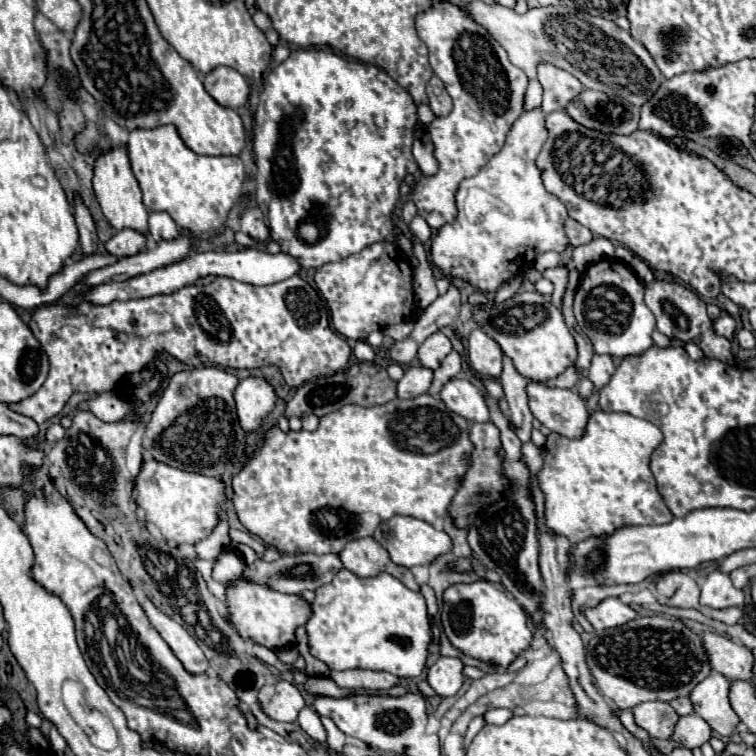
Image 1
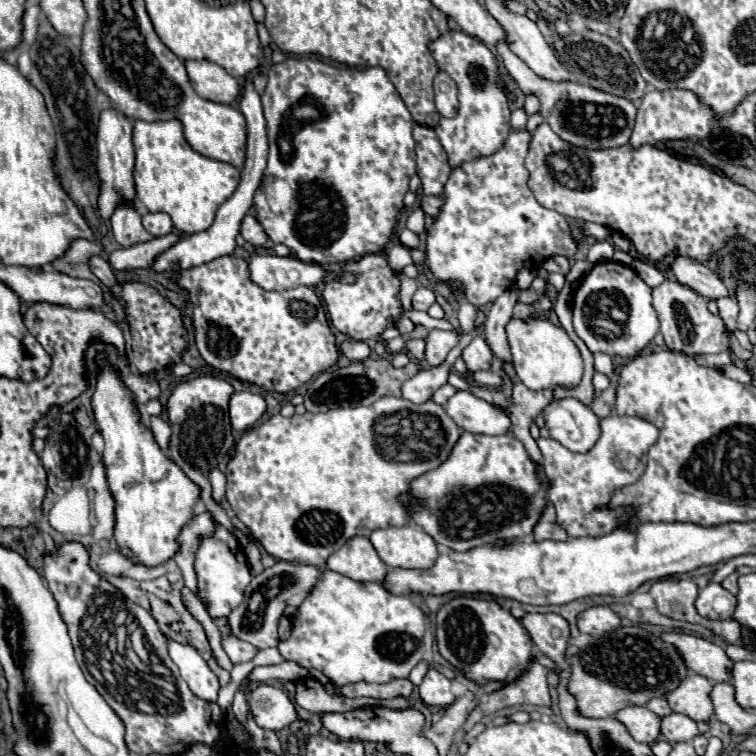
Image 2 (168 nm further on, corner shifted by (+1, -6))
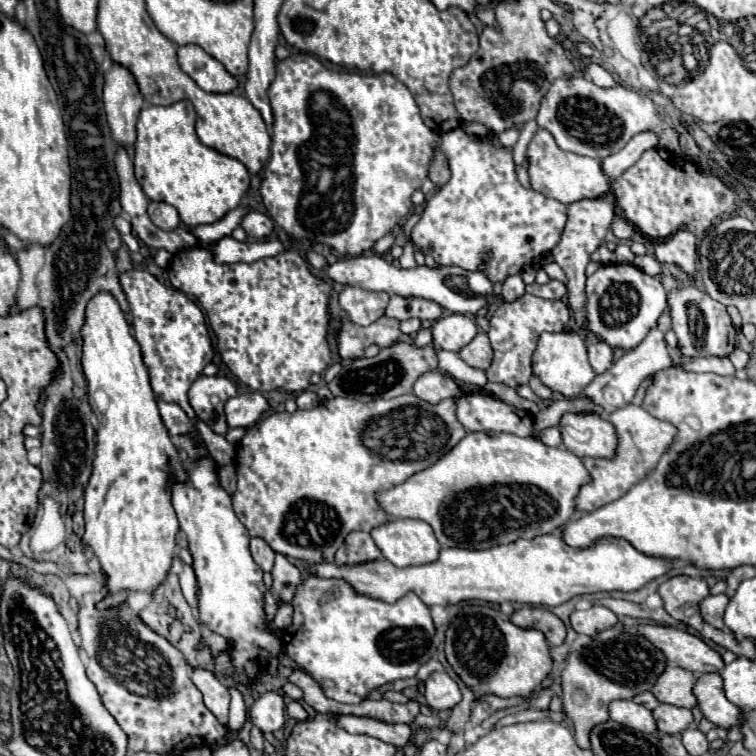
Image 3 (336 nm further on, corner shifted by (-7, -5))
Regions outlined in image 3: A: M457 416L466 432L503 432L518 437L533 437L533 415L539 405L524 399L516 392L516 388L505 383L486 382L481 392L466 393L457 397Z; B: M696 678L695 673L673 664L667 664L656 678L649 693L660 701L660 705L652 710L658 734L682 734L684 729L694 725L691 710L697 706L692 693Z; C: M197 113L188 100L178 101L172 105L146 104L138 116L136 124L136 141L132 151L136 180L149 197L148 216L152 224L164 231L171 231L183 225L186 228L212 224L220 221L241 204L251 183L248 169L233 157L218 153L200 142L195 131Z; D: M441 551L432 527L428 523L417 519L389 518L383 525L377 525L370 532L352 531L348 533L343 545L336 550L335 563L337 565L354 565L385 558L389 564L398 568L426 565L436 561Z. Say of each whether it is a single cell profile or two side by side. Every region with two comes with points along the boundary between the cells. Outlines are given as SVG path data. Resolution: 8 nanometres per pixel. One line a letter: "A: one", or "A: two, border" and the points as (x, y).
A: two, border (482, 391), (519, 409), (528, 411), (532, 415)
B: two, border (660, 703), (667, 702), (690, 710)
C: two, border (149, 200), (163, 200), (171, 204), (175, 208), (182, 224)
D: two, border (369, 532), (371, 539), (383, 557)

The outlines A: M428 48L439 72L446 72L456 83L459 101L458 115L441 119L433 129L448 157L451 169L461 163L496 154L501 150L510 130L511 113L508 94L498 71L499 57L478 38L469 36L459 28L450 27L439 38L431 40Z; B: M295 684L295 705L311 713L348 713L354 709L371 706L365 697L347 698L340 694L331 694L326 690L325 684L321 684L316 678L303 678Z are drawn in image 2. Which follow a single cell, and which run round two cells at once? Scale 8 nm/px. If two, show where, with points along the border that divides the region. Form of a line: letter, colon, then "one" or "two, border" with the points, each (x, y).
A: one
B: one

